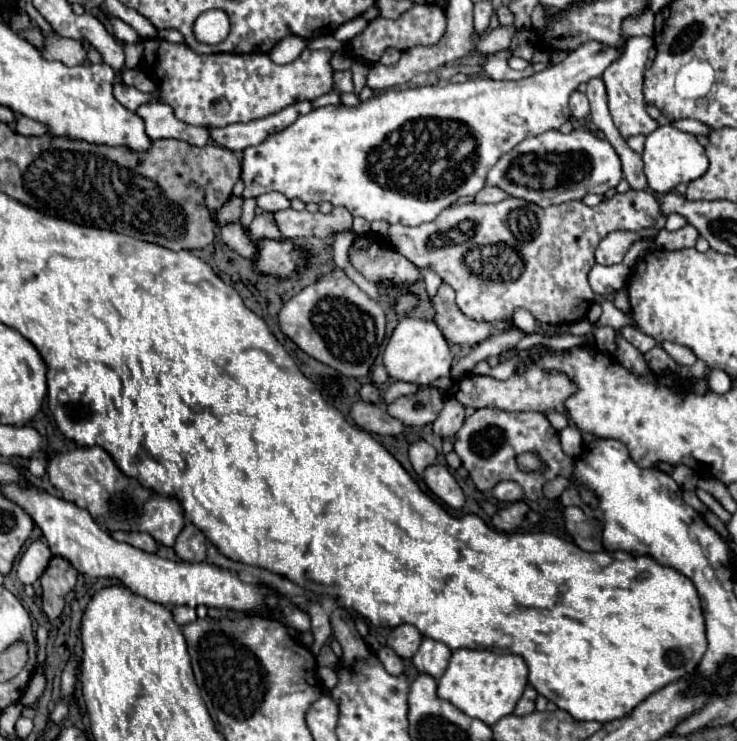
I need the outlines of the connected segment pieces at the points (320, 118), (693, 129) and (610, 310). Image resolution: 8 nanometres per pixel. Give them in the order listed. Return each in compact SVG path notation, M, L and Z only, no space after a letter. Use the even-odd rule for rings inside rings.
M583 42L563 62L549 66L531 78L519 82L469 78L463 84L435 84L407 90L377 92L371 100L359 106L323 106L305 116L299 116L293 124L281 132L269 134L261 144L243 150L241 180L245 184L243 198L255 198L265 192L281 192L289 200L299 198L307 202L331 202L333 206L345 206L353 216L361 216L369 222L385 220L389 224L419 226L435 220L443 208L451 206L463 196L475 196L483 186L491 166L521 140L539 136L551 128L559 128L569 120L569 96L581 84L595 76L601 76L605 68L621 58L623 48L605 48L601 42ZM407 122L425 122L425 136L421 130L409 130L407 126L401 138L401 126Z
M685 118L685 120L673 120L671 124L673 124L677 130L689 132L689 134L703 134L703 136L707 136L707 134L711 132L705 124L697 122L697 120L691 120L691 118Z
M603 300L603 302L601 302L601 308L603 308L603 314L601 314L601 318L597 320L595 326L611 326L611 328L615 328L615 330L619 330L619 328L625 326L625 324L631 324L631 326L633 326L631 316L629 316L629 314L623 314L621 310L617 310L617 308L613 306L613 302Z

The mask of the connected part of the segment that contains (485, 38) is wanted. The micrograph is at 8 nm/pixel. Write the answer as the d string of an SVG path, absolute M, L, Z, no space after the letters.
M503 26L497 30L491 30L487 34L483 34L475 46L475 52L483 52L483 54L493 54L499 50L507 50L511 36L513 36L515 28L513 26Z

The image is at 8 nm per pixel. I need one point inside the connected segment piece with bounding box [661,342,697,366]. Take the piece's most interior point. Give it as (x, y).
(680, 354)

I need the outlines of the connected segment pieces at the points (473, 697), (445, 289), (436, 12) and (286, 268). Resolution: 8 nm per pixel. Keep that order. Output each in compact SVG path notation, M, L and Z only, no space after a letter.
M459 648L451 654L445 674L437 680L437 696L451 702L463 714L477 718L485 724L495 724L497 720L513 714L527 686L527 666L517 654L495 654L491 650L467 650Z
M447 284L439 286L439 292L433 300L433 308L437 312L435 324L441 328L443 336L455 344L475 346L487 340L489 336L513 326L511 322L475 322L467 318L455 306L455 292Z
M415 4L413 8L405 10L395 20L385 20L385 18L371 20L367 30L363 30L363 34L359 34L359 38L353 38L347 44L347 52L355 54L355 58L363 58L363 60L369 60L371 64L375 64L381 60L381 56L387 48L395 48L395 50L403 52L413 46L431 46L443 36L443 32L445 32L445 10L437 4Z
M265 240L255 242L257 254L257 270L265 274L275 274L279 278L287 278L305 258L295 252L289 240Z

